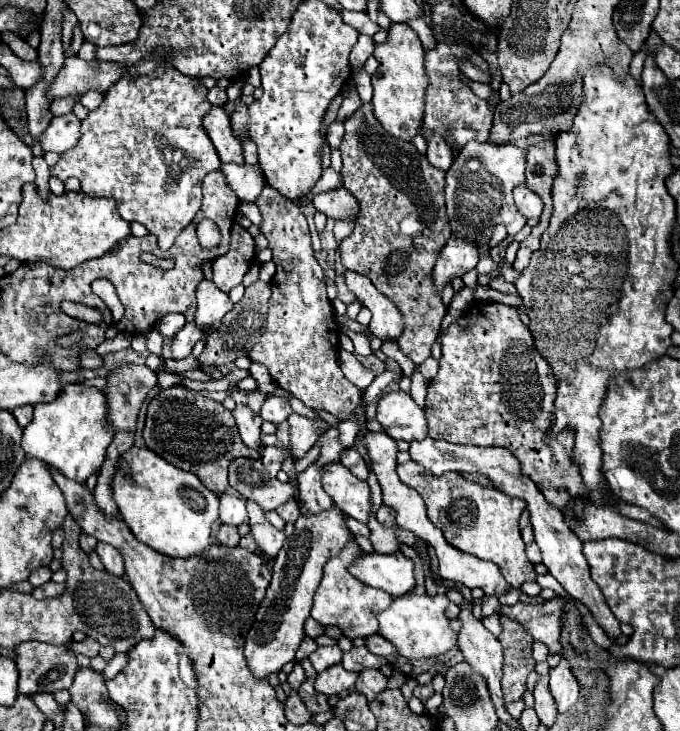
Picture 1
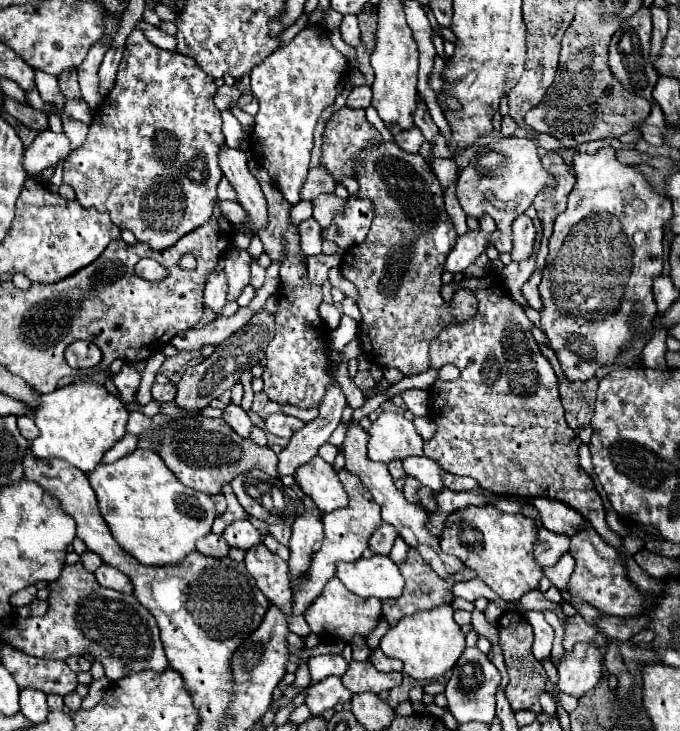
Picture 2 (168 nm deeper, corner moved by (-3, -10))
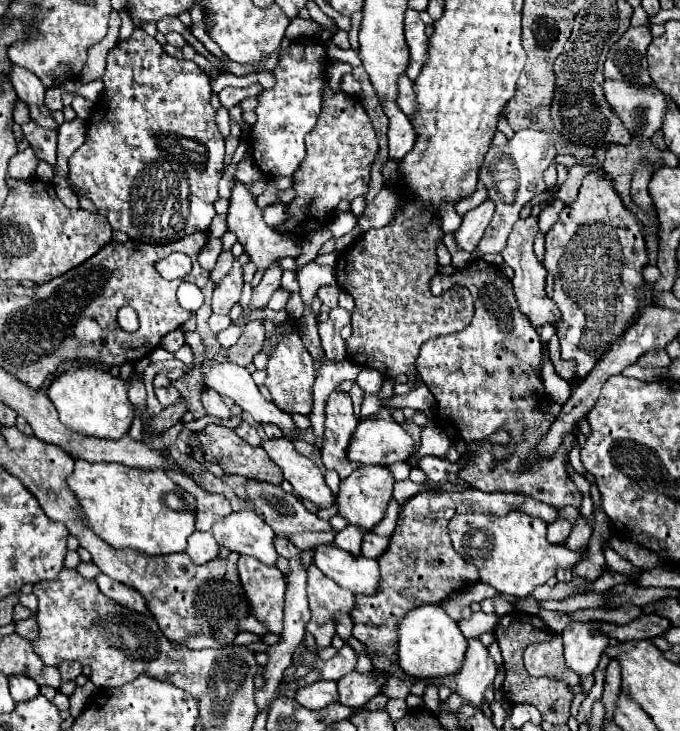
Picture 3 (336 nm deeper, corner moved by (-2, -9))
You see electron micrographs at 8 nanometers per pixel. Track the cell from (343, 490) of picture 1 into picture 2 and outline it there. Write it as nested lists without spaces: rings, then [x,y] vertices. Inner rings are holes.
[[[314,456],[310,462],[302,464],[294,478],[300,490],[310,496],[324,514],[348,504],[348,494],[344,492],[338,474],[320,456]]]

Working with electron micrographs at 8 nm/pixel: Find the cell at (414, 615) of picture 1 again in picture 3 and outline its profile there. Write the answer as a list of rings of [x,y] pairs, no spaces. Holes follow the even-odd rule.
[[[441,605],[415,607],[399,623],[399,665],[411,677],[429,679],[457,673],[463,663],[465,649],[467,639]]]

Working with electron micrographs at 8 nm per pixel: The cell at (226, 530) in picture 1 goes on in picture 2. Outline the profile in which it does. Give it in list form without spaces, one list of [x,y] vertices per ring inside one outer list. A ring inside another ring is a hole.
[[[208,534],[208,536],[204,536],[204,538],[200,538],[198,542],[196,542],[196,550],[200,552],[200,554],[204,554],[204,556],[212,556],[212,558],[224,558],[224,556],[228,556],[228,544],[226,544],[226,540],[222,538],[222,536],[218,536],[218,534]]]

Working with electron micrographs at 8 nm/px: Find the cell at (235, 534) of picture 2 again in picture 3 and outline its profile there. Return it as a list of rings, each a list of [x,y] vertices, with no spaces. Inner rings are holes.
[[[245,509],[217,521],[211,529],[217,543],[241,555],[253,555],[267,565],[275,565],[277,551],[273,547],[273,529],[253,511]]]

